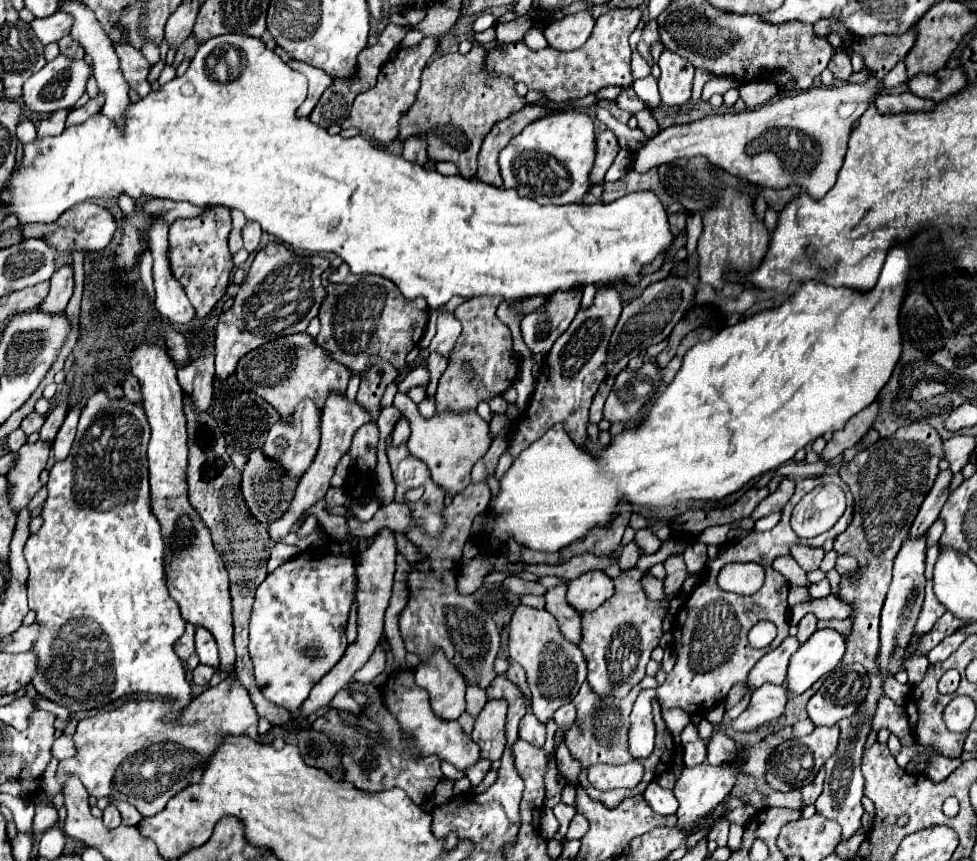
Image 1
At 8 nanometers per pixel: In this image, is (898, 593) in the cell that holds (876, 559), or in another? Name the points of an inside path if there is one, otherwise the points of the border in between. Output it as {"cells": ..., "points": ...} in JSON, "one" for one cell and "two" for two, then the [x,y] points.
{"cells":"two","points":[[880,645],[880,616],[892,581],[894,560],[900,546],[903,545],[903,541],[906,541],[908,538]]}

